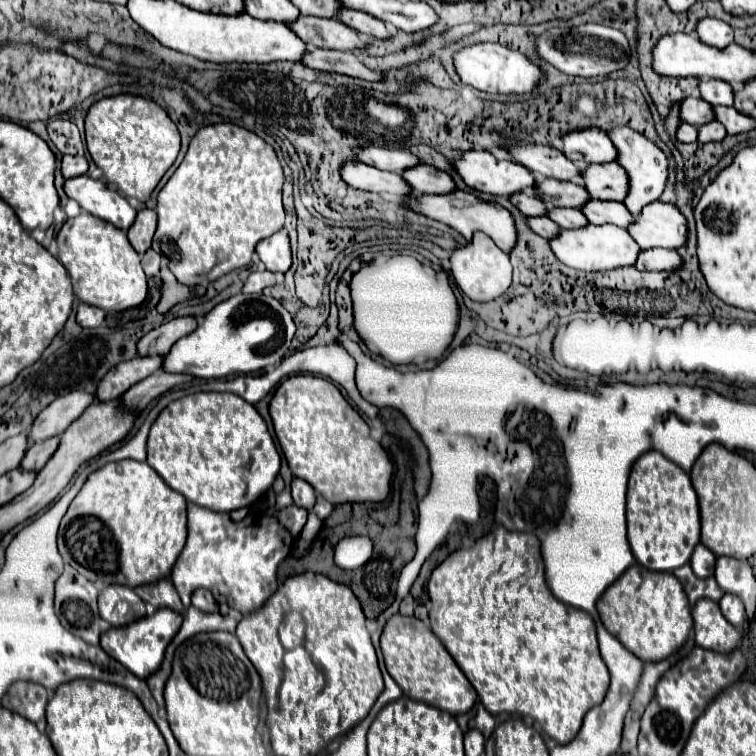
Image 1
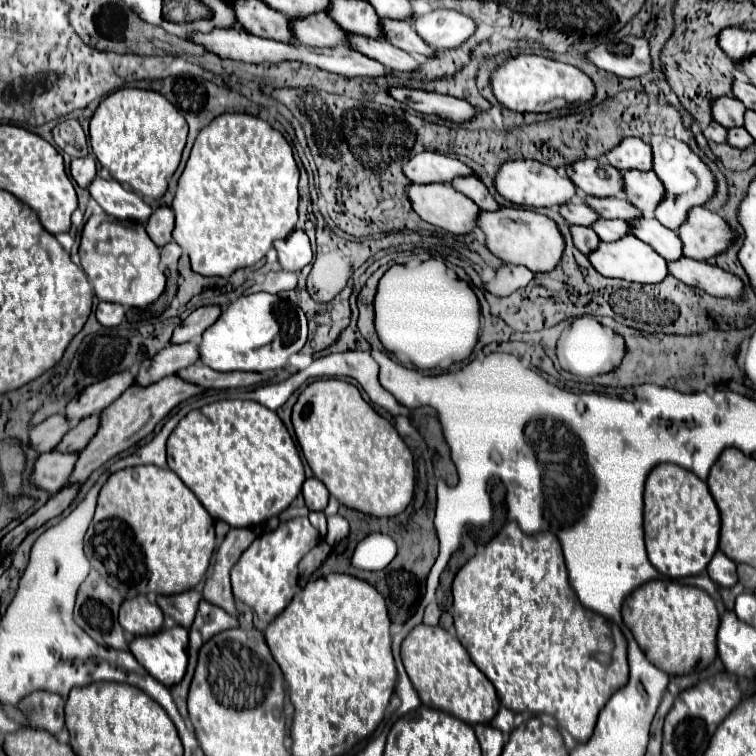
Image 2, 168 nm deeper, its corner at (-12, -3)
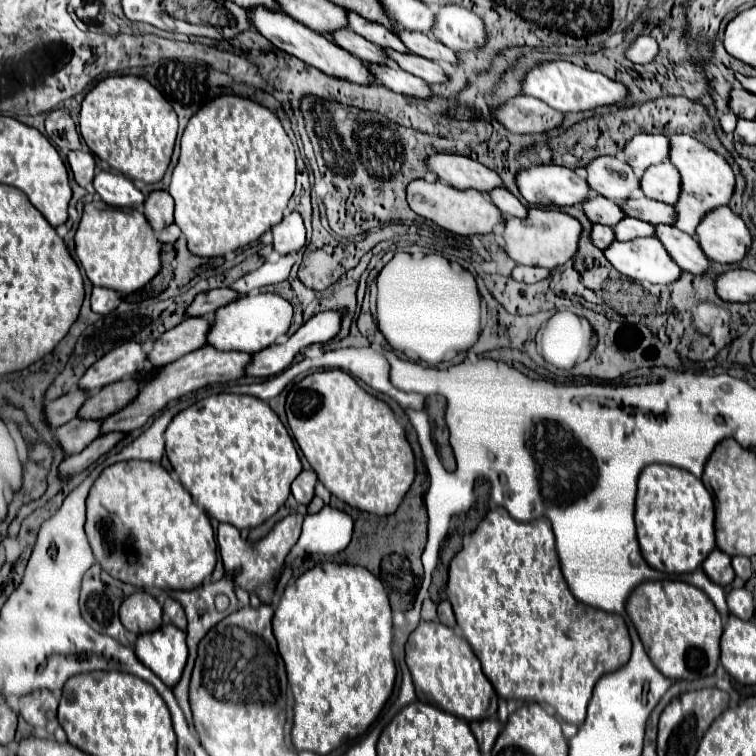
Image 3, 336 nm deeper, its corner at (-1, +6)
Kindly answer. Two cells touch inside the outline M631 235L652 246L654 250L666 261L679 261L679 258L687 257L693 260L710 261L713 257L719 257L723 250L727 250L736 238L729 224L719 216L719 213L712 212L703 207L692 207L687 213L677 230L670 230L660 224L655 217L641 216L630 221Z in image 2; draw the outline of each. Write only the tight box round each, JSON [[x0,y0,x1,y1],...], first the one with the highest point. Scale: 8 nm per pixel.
[[676,206,736,261],[630,216,683,261]]

